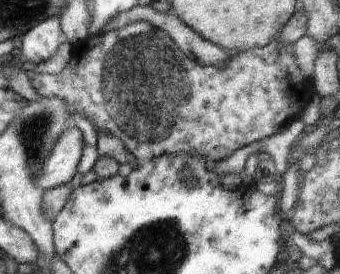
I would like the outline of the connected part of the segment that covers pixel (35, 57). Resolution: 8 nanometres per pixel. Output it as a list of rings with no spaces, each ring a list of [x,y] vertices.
[[[58,17],[44,20],[23,33],[19,54],[25,59],[28,67],[48,61],[58,51],[62,33]]]

